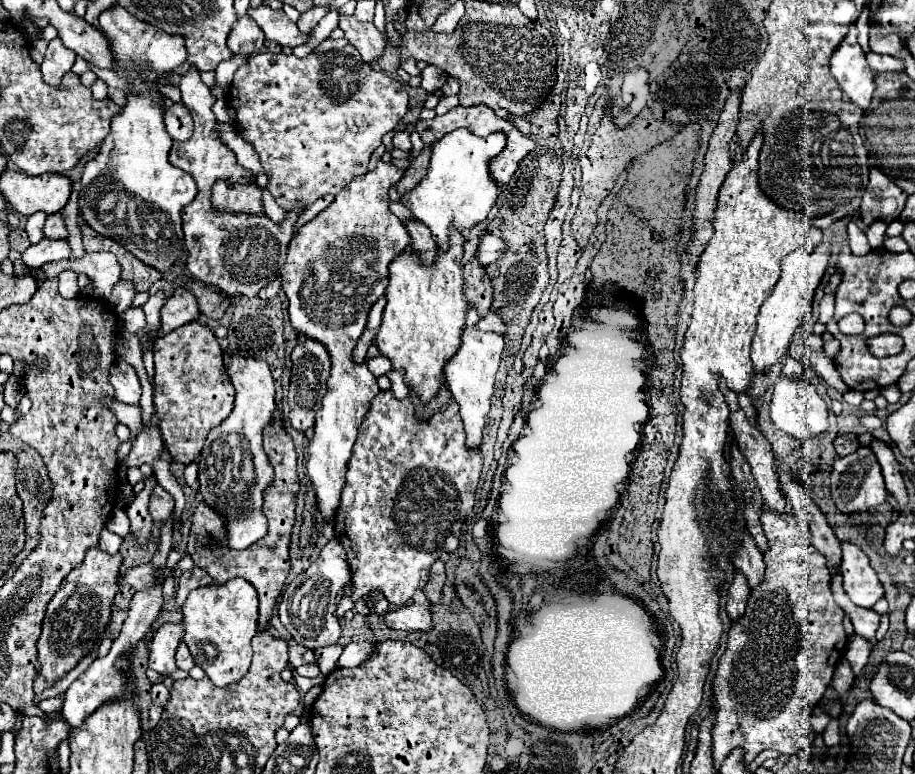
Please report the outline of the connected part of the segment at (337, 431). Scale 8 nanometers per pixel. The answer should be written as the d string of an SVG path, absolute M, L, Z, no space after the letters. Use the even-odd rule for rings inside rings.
M379 162L373 172L357 176L335 196L335 202L317 214L311 222L303 225L289 244L287 262L281 270L283 290L289 298L289 320L299 336L321 342L331 358L331 374L327 378L327 394L321 400L321 410L315 420L315 436L309 442L307 476L313 484L315 496L319 500L319 512L325 522L333 520L333 514L341 500L341 490L345 484L347 462L351 458L351 448L357 438L357 428L363 422L371 400L379 394L375 376L369 372L367 364L353 362L353 350L359 336L365 330L371 306L385 294L389 284L389 264L397 258L409 244L411 236L403 222L389 210L389 188L399 182L403 170ZM357 244L357 268L343 268L355 256ZM325 262L329 266L319 266Z

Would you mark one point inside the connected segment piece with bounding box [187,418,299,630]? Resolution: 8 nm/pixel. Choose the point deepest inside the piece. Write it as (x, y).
(265, 564)

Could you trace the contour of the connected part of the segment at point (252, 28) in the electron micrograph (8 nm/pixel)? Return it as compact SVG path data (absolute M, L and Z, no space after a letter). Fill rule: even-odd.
M239 18L227 38L227 46L233 54L257 54L263 48L263 32L261 28L249 18Z

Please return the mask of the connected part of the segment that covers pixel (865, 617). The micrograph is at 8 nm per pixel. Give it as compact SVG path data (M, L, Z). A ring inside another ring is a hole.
M840 572L831 580L829 587L833 592L836 603L851 618L853 628L855 628L855 634L867 638L867 642L871 644L871 650L873 650L875 644L877 644L875 632L877 632L877 628L881 624L881 616L873 609L861 608L849 600L842 588L842 576Z

